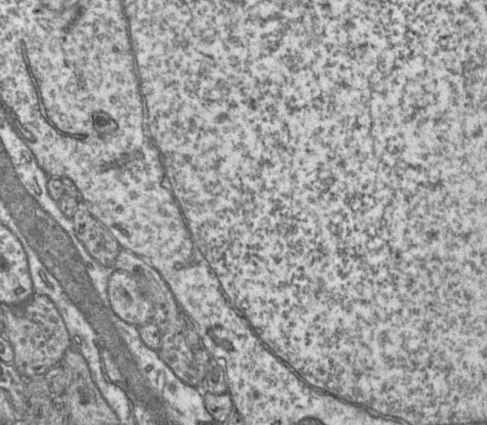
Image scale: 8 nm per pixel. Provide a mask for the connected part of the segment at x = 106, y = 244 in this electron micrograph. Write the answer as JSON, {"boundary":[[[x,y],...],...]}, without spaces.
{"boundary":[[[79,201],[71,219],[74,233],[87,252],[101,265],[113,268],[121,247],[110,232],[92,216],[85,202]]]}

